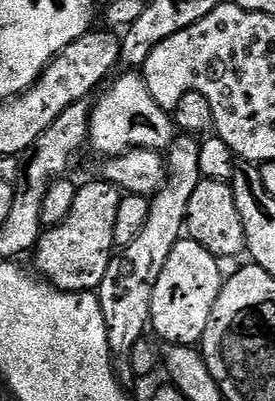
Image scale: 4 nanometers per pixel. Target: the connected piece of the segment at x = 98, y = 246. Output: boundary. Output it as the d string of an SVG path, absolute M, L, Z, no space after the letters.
M108 181L82 182L67 218L43 229L32 251L33 269L57 290L93 291L104 280L104 272L108 272L110 259L116 254L116 212L120 212L123 197L123 191Z

